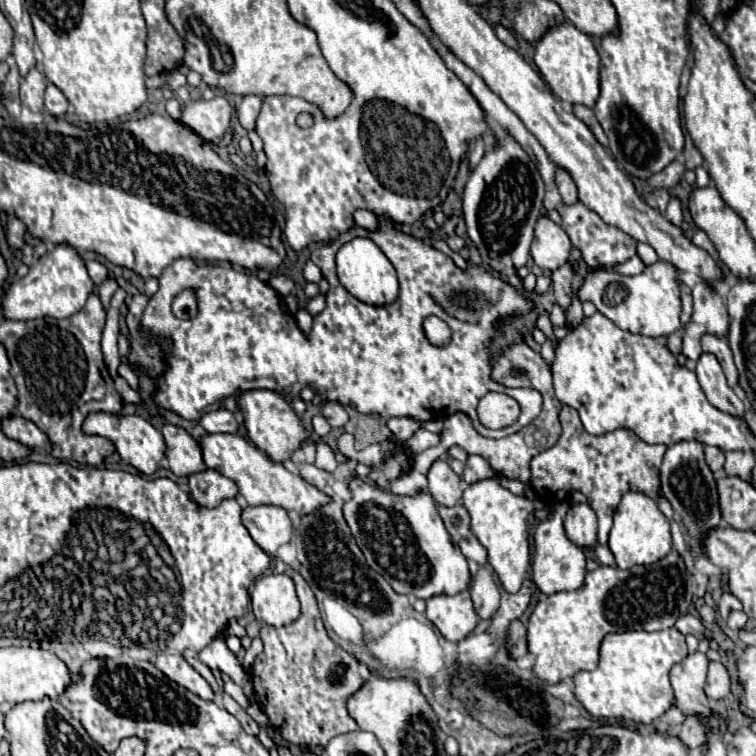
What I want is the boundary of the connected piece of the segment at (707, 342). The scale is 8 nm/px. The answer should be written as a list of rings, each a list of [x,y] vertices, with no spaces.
[[[703,336],[701,338],[701,344],[703,344],[703,352],[711,352],[717,356],[723,372],[725,372],[725,378],[727,378],[727,384],[733,388],[737,384],[737,368],[733,364],[733,354],[729,350],[729,342],[725,338],[719,338],[719,336]]]

